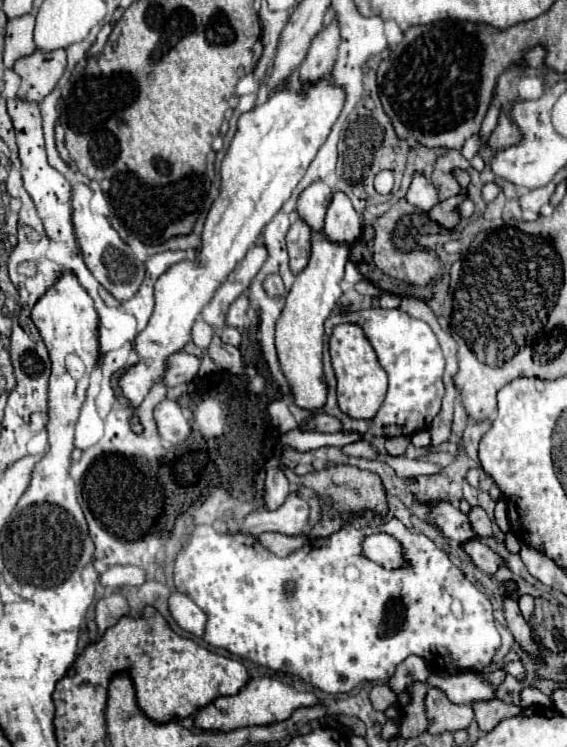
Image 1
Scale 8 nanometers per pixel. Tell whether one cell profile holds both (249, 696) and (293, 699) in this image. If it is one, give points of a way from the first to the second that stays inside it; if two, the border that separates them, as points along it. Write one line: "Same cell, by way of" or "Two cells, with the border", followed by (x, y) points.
Same cell, by way of (271, 695)

